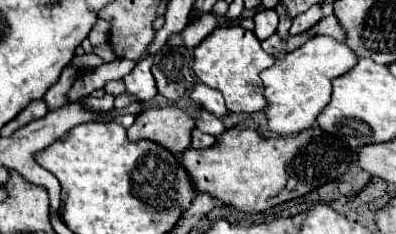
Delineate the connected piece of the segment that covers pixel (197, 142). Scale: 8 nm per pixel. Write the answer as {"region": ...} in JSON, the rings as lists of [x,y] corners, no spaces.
{"region":[[[194,129],[192,131],[192,147],[194,149],[206,149],[206,147],[212,147],[214,143],[216,143],[216,137],[206,135],[200,129]]]}

